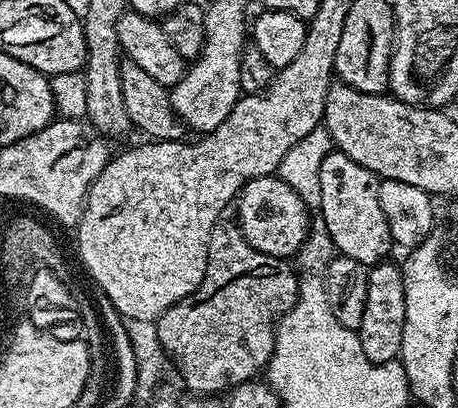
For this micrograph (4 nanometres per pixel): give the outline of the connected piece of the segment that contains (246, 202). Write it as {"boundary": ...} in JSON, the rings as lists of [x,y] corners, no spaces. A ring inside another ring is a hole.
{"boundary":[[[276,174],[258,176],[246,183],[234,203],[235,210],[240,231],[250,248],[266,252],[266,256],[291,259],[291,254],[299,255],[303,251],[304,241],[310,237],[309,206],[302,196],[298,196],[298,192],[294,192],[294,188],[290,188],[290,184],[283,182]]]}

